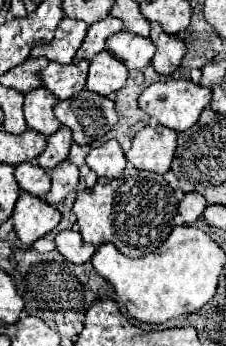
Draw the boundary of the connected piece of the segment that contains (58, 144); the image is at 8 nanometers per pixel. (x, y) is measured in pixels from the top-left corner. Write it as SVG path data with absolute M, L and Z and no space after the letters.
M61 126L53 136L49 136L47 140L47 148L41 154L41 158L37 158L39 166L49 172L53 170L57 164L61 164L63 160L67 160L69 156L69 146L71 146L71 130L67 126Z

